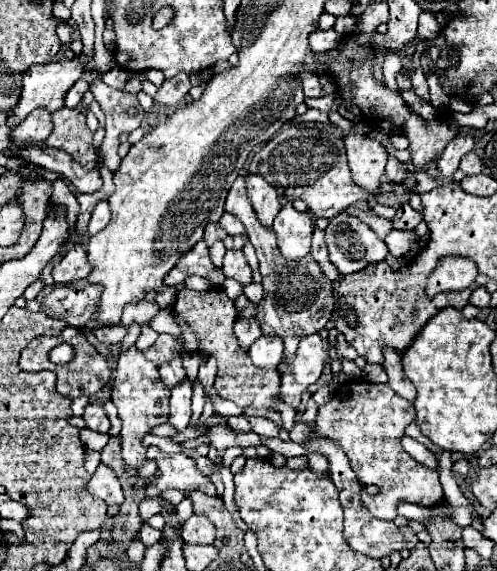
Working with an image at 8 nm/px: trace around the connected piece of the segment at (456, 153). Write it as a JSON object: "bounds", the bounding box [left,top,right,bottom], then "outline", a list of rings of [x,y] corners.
{"bounds":[436,136,474,178],"outline":[[[456,136],[442,152],[442,156],[438,158],[436,166],[438,166],[438,176],[440,178],[448,178],[456,172],[460,158],[470,152],[474,148],[474,138],[466,138],[466,136]]]}

